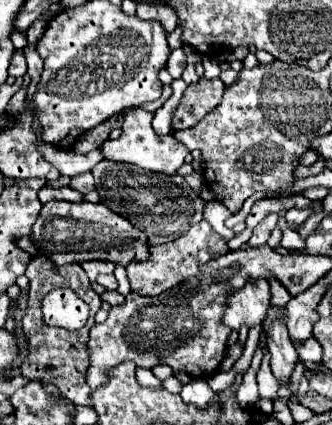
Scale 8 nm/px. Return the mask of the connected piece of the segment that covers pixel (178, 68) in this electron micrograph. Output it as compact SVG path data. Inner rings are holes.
M173 50L169 60L167 60L167 70L173 78L181 78L183 70L185 70L185 54L181 54L181 50Z

